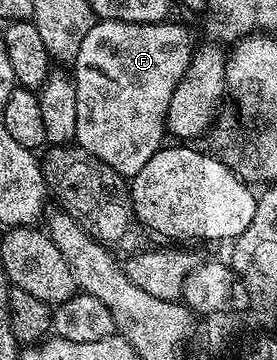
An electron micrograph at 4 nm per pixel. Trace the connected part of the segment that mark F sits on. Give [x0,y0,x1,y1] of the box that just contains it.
[72,19,196,179]

